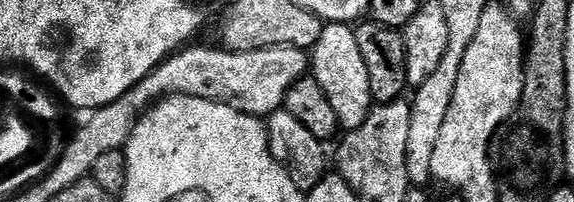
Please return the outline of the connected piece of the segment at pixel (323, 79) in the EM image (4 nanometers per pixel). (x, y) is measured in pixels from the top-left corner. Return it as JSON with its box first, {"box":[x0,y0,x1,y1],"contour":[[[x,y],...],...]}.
{"box":[312,23,372,132],"contour":[[[326,23],[323,26],[320,41],[312,48],[312,76],[327,95],[343,132],[355,131],[364,125],[372,110],[368,65],[364,65],[364,56],[360,53],[360,45],[356,45],[356,33],[351,24]]]}

